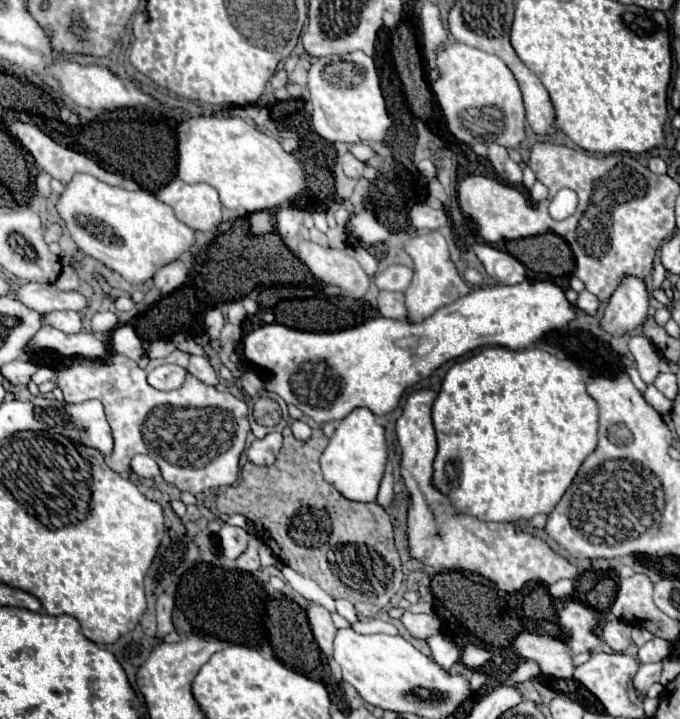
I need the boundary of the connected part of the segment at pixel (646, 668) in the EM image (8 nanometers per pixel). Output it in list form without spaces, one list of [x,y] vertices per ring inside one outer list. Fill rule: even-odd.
[[[660,662],[640,666],[640,670],[636,672],[636,676],[634,676],[634,680],[632,680],[632,684],[634,684],[634,688],[636,688],[640,700],[644,700],[646,690],[648,690],[654,682],[660,680],[660,670],[662,670],[662,664],[660,664]]]

